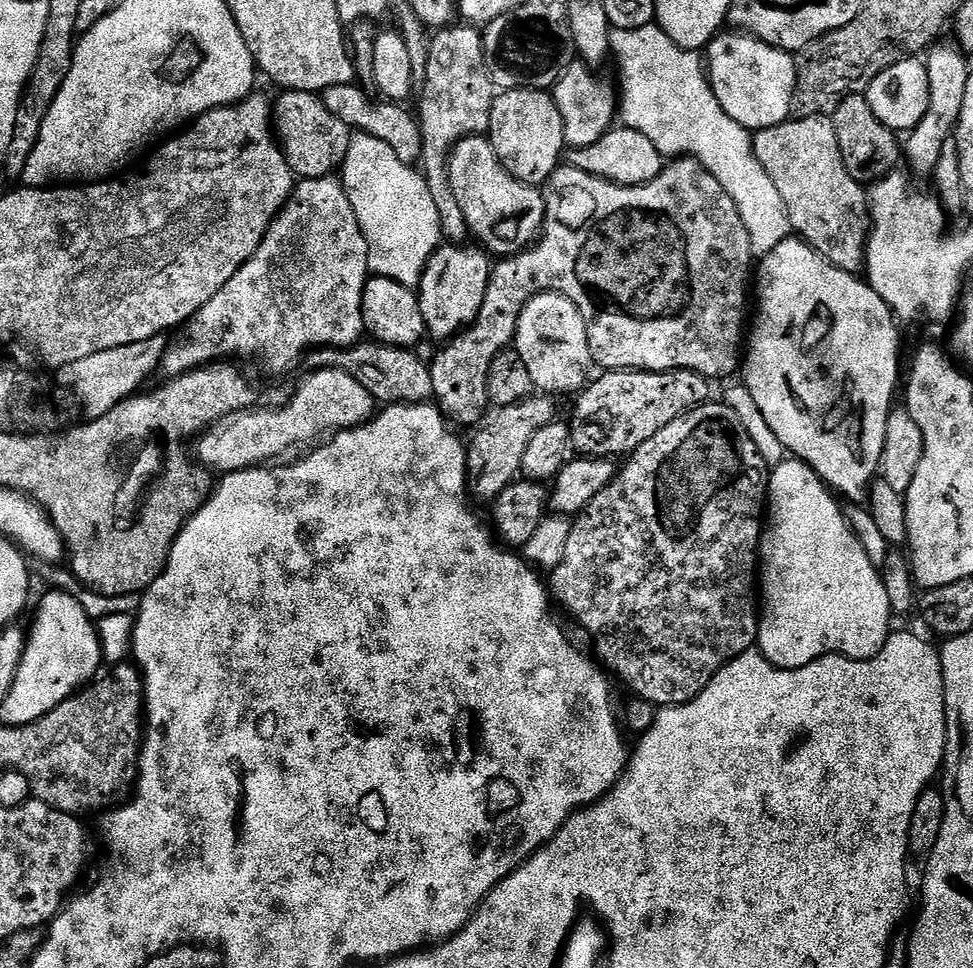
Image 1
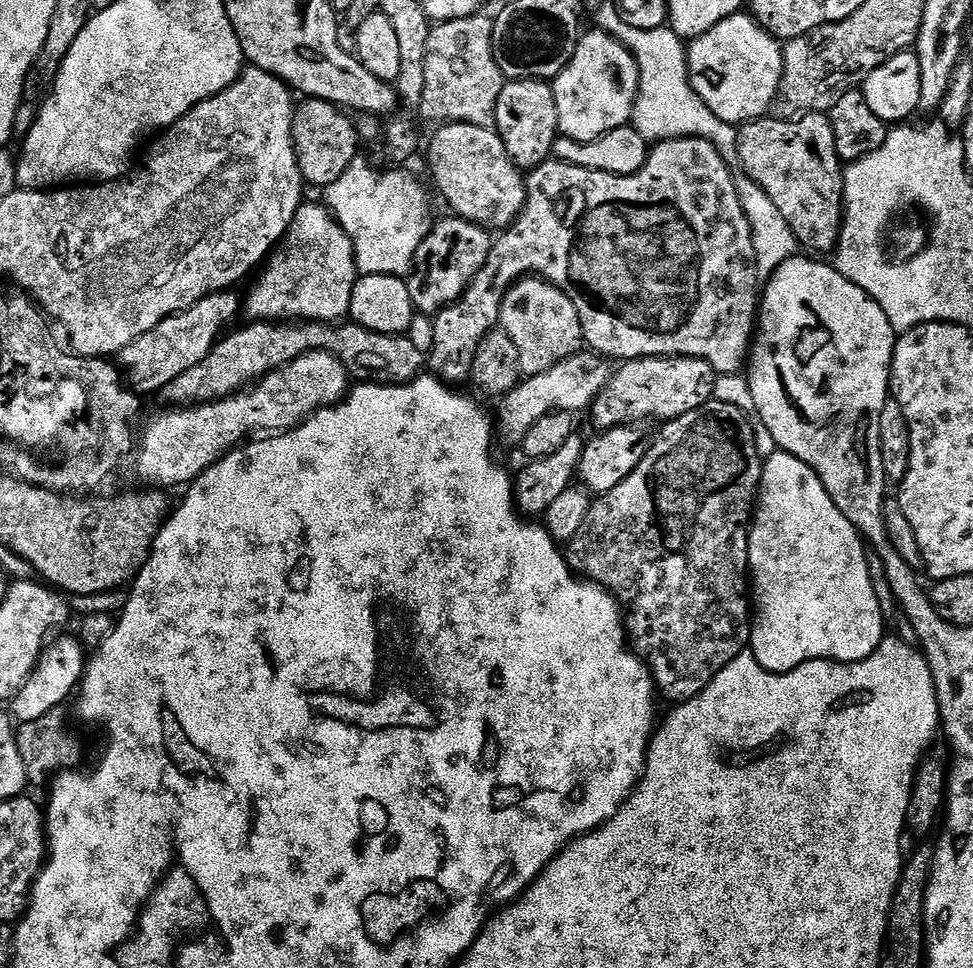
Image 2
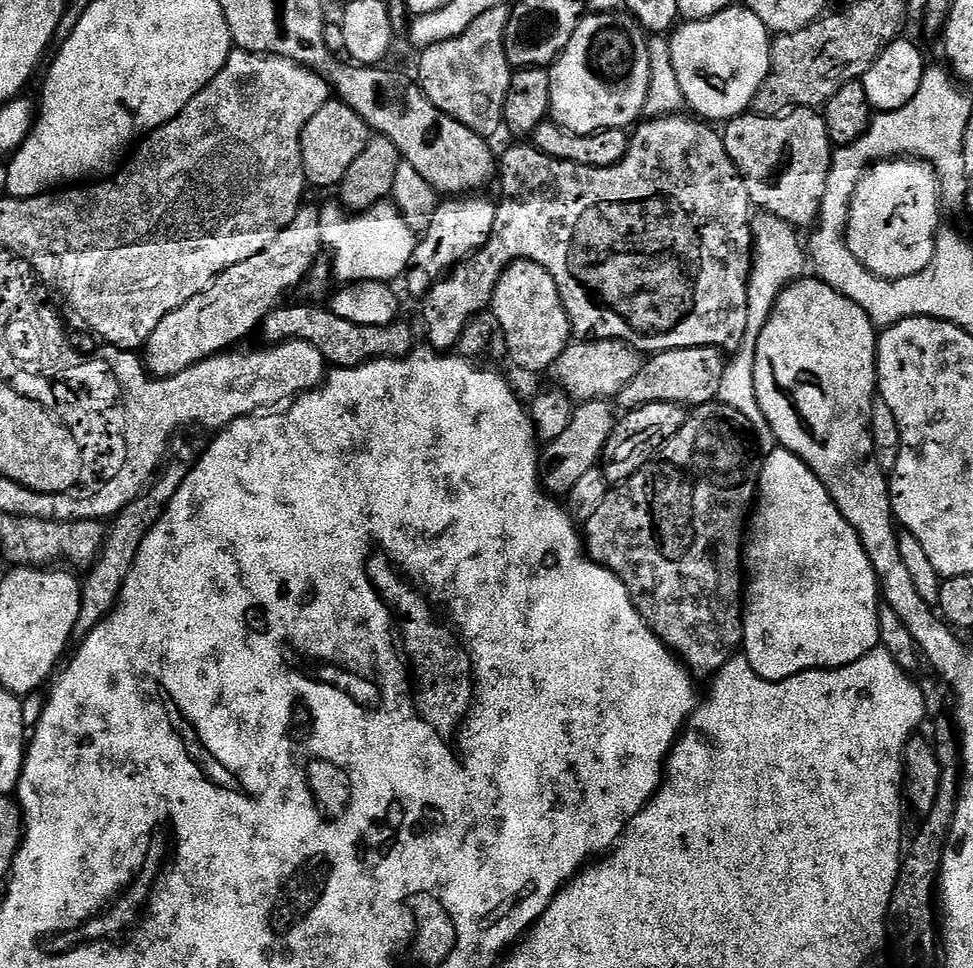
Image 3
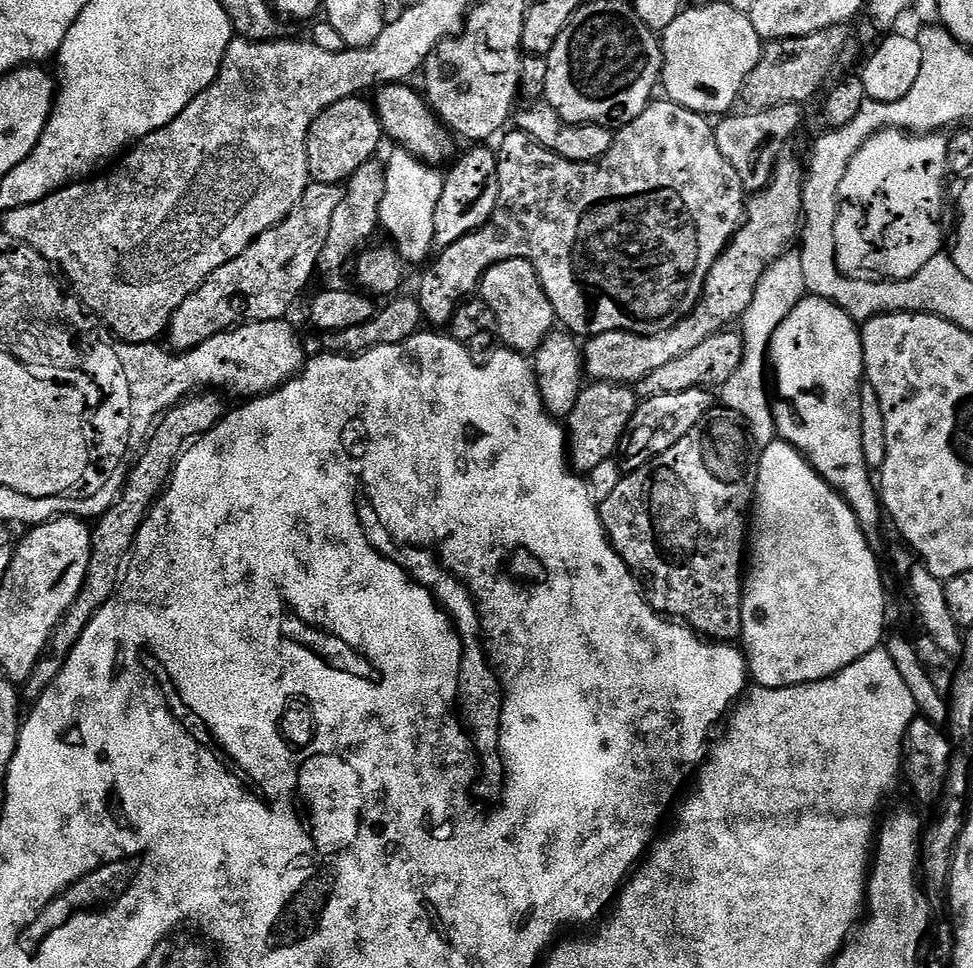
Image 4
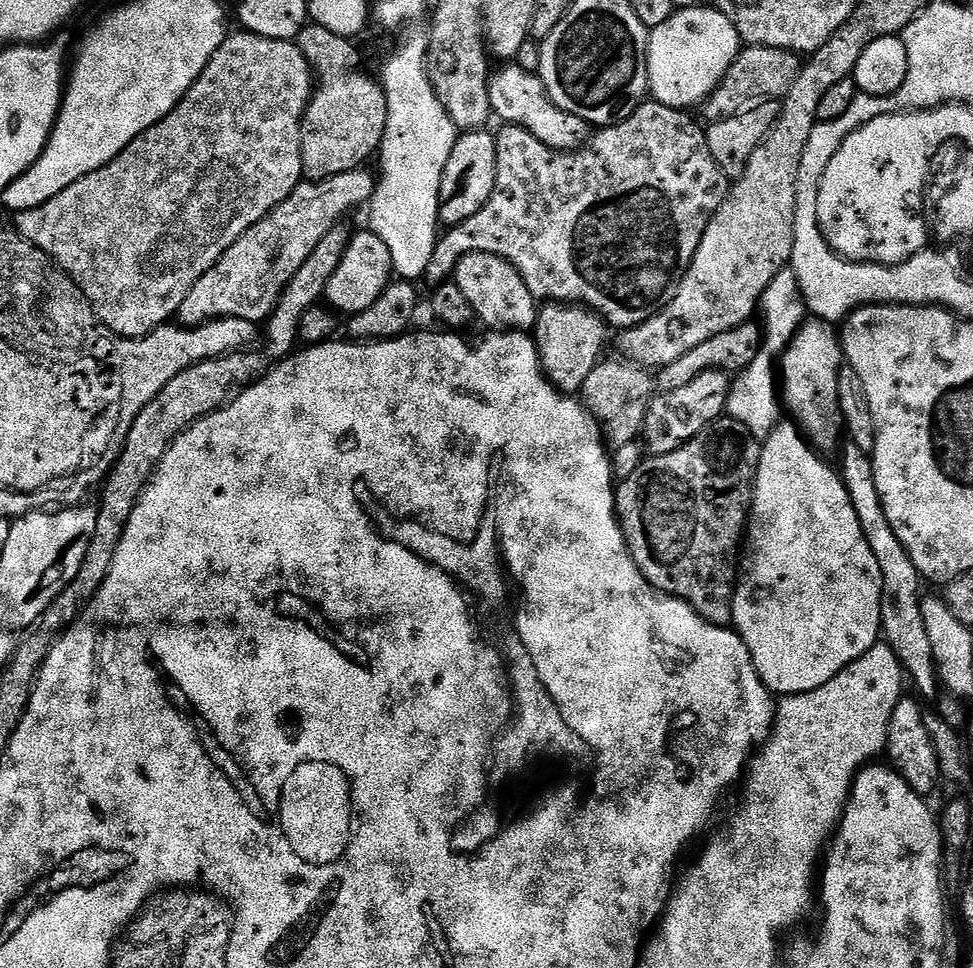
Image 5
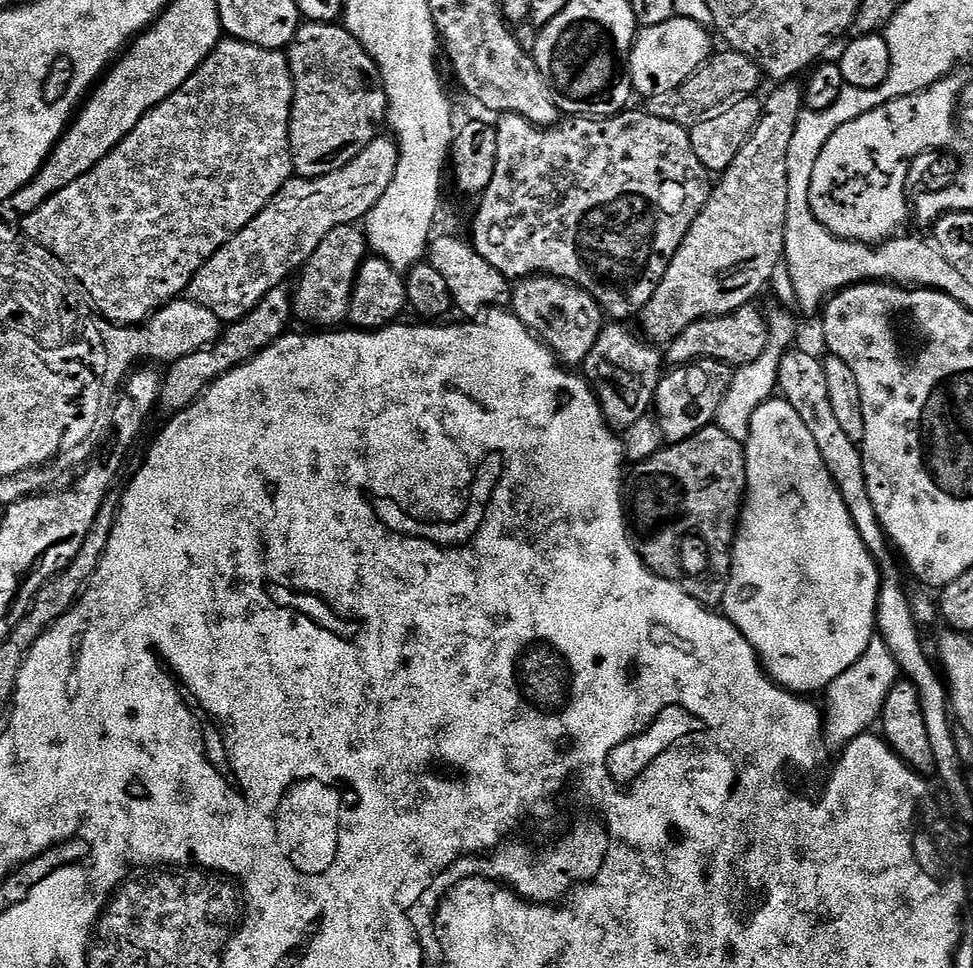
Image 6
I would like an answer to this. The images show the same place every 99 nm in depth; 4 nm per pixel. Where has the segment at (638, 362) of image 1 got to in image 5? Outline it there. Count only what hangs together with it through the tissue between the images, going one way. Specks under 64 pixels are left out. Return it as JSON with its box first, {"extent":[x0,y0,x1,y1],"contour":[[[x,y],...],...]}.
{"extent":[423,102,729,330],"contour":[[[645,102],[633,116],[626,118],[620,124],[601,127],[587,144],[582,145],[581,148],[575,148],[572,152],[554,150],[550,146],[538,142],[538,138],[534,138],[534,134],[513,124],[501,127],[501,132],[495,133],[498,158],[496,159],[494,190],[490,194],[486,206],[482,206],[482,210],[478,210],[478,214],[474,214],[474,218],[466,218],[466,222],[451,225],[445,231],[448,233],[445,236],[443,233],[437,239],[434,254],[430,254],[430,266],[426,266],[423,279],[429,280],[429,285],[432,286],[451,281],[456,275],[458,262],[466,254],[495,252],[498,256],[514,258],[515,263],[522,266],[526,286],[530,286],[530,294],[534,294],[537,301],[559,302],[591,308],[593,312],[599,314],[601,320],[607,322],[611,327],[613,324],[616,330],[633,328],[646,322],[652,317],[653,311],[657,307],[656,299],[664,291],[667,293],[673,287],[678,273],[687,268],[689,262],[694,258],[694,254],[702,242],[702,234],[706,230],[706,226],[712,221],[712,216],[718,210],[718,206],[722,206],[722,202],[728,197],[729,177],[724,175],[718,162],[714,162],[705,129],[699,128],[688,115],[687,111],[671,108],[665,104]]]}

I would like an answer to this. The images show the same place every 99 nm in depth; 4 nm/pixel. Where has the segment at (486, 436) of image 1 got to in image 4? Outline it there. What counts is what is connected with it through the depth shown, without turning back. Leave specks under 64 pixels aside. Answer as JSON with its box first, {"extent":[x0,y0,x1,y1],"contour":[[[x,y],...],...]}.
{"extent":[582,158,806,386],"contour":[[[787,158],[776,161],[771,182],[747,201],[743,224],[714,262],[704,283],[704,293],[685,320],[653,336],[639,336],[633,332],[607,332],[587,337],[582,344],[587,379],[602,384],[635,386],[642,378],[646,378],[646,374],[654,374],[654,370],[674,362],[674,358],[682,358],[682,354],[694,350],[694,346],[706,342],[706,338],[717,336],[729,326],[735,325],[754,298],[758,278],[762,278],[769,266],[784,256],[801,235],[805,175],[806,168],[801,161],[800,164]]]}

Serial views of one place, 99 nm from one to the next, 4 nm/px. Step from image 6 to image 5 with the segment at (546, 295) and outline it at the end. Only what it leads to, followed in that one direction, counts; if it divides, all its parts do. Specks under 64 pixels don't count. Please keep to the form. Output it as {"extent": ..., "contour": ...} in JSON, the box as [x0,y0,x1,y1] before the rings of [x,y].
{"extent":[534,302,606,393],"contour":[[[548,302],[537,311],[534,329],[536,352],[540,355],[545,376],[558,392],[583,393],[590,370],[594,370],[594,366],[600,363],[605,355],[604,328],[606,329],[605,321],[591,308]]]}

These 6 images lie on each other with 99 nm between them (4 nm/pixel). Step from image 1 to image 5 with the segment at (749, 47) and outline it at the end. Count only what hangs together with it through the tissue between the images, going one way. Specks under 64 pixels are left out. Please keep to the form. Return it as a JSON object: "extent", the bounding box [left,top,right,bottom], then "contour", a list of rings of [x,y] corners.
{"extent":[648,6,741,110],"contour":[[[715,6],[682,8],[673,12],[669,20],[651,29],[648,34],[648,90],[651,99],[657,104],[681,110],[691,109],[691,104],[703,105],[738,58],[741,47],[736,24],[730,22],[730,18],[726,18],[726,14],[722,14]]]}

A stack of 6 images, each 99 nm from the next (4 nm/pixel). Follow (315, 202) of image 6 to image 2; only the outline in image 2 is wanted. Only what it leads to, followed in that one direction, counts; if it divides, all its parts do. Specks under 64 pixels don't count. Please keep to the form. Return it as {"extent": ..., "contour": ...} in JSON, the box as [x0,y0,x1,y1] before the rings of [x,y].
{"extent":[118,290,242,394],"contour":[[[229,290],[202,298],[193,308],[158,322],[158,326],[142,334],[142,338],[134,338],[134,342],[130,342],[130,346],[126,346],[118,354],[118,364],[126,373],[127,383],[137,393],[160,394],[167,384],[178,378],[178,374],[186,374],[190,366],[198,366],[198,362],[202,362],[202,358],[206,358],[217,341],[225,335],[229,327],[227,324],[236,315],[241,315],[242,296],[238,293],[239,291]]]}

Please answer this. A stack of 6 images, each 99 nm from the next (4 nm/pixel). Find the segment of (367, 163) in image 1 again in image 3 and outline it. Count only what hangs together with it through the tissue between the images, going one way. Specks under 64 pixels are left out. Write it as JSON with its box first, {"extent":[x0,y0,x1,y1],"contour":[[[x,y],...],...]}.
{"extent":[320,202,418,284],"contour":[[[381,202],[359,214],[349,214],[336,204],[320,208],[324,244],[332,247],[336,255],[336,261],[330,264],[331,275],[344,284],[357,284],[359,280],[399,281],[408,270],[418,239],[417,233],[404,221],[400,209],[395,203]]]}

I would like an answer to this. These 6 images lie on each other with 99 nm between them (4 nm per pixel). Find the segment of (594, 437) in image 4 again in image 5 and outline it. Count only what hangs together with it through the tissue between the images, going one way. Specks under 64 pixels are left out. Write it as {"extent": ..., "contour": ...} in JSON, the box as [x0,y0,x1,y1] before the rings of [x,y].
{"extent":[582,359,654,450],"contour":[[[601,359],[594,370],[590,370],[584,383],[582,403],[598,425],[607,447],[614,450],[626,446],[626,442],[636,440],[643,433],[648,401],[654,395],[654,376],[649,369],[633,364],[631,360],[608,359]]]}

